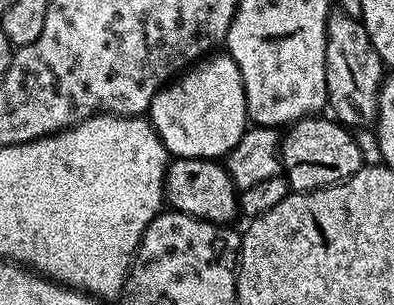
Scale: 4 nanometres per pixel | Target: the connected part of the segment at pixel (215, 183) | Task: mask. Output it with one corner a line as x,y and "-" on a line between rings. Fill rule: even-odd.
176,158
167,163
167,175
163,181
165,202
172,211
203,218
206,222
234,223
239,214
239,196
222,161
210,158

